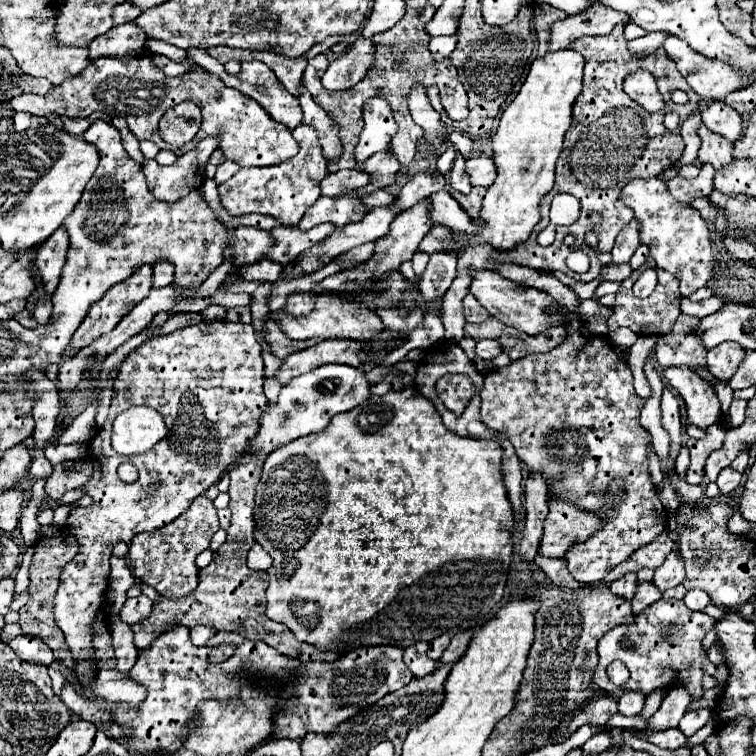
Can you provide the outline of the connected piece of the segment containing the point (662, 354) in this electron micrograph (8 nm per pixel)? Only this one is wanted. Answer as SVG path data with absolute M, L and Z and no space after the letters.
M681 314L673 330L657 340L655 356L663 368L685 364L697 370L697 366L705 366L707 350L697 334L693 334L693 330L697 330L697 322L701 320Z

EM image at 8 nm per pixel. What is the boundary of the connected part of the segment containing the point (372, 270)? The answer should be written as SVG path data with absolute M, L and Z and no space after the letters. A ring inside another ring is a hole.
M421 200L419 204L415 204L413 208L401 212L393 222L391 222L391 228L389 228L389 234L385 234L383 238L379 238L375 242L375 248L373 248L373 254L371 258L365 262L365 264L359 264L357 268L351 268L351 270L345 270L345 272L339 272L339 274L333 274L333 276L327 276L323 282L319 282L319 286L335 292L335 294L345 294L345 282L373 282L373 278L381 278L381 274L389 274L389 270L399 270L399 266L405 262L405 260L411 260L411 256L415 254L419 242L423 240L423 236L431 230L431 220L429 220L429 200Z

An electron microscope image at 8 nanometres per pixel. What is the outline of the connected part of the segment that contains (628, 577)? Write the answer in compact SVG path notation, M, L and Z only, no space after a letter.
M629 572L623 578L611 582L609 588L611 588L613 594L617 594L617 596L621 596L625 600L631 600L633 594L635 594L635 588L637 588L637 574L635 572Z

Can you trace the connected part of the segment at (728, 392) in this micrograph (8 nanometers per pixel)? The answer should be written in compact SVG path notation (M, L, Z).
M719 382L717 384L717 396L719 396L719 402L721 402L721 410L729 410L729 406L731 406L731 400L733 400L733 390L731 390L731 386L727 384L727 382Z

